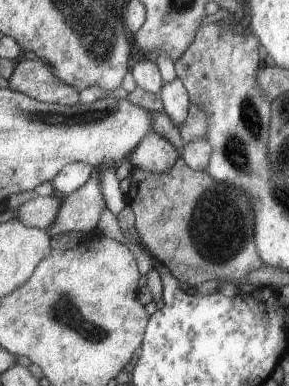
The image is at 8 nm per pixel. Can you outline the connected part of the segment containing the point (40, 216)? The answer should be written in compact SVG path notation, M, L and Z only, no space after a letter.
M53 195L33 198L23 203L17 210L17 218L27 226L39 227L48 231L56 225L61 209L64 208L65 196Z

